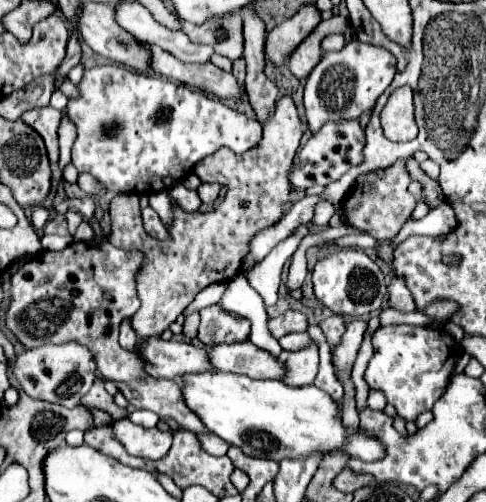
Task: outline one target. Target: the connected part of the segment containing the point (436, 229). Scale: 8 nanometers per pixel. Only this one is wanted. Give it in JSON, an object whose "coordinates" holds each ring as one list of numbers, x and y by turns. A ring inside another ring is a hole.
{"coordinates":[[447,202,439,204,437,208,433,208,433,212,429,212,425,218,421,220,415,220,415,222,407,222,403,228,401,228,401,234,395,236,393,240,393,246,401,244,407,236,421,236,421,234,427,234,427,236,441,236,441,234,447,234,455,228,455,214,451,210,451,206]]}

